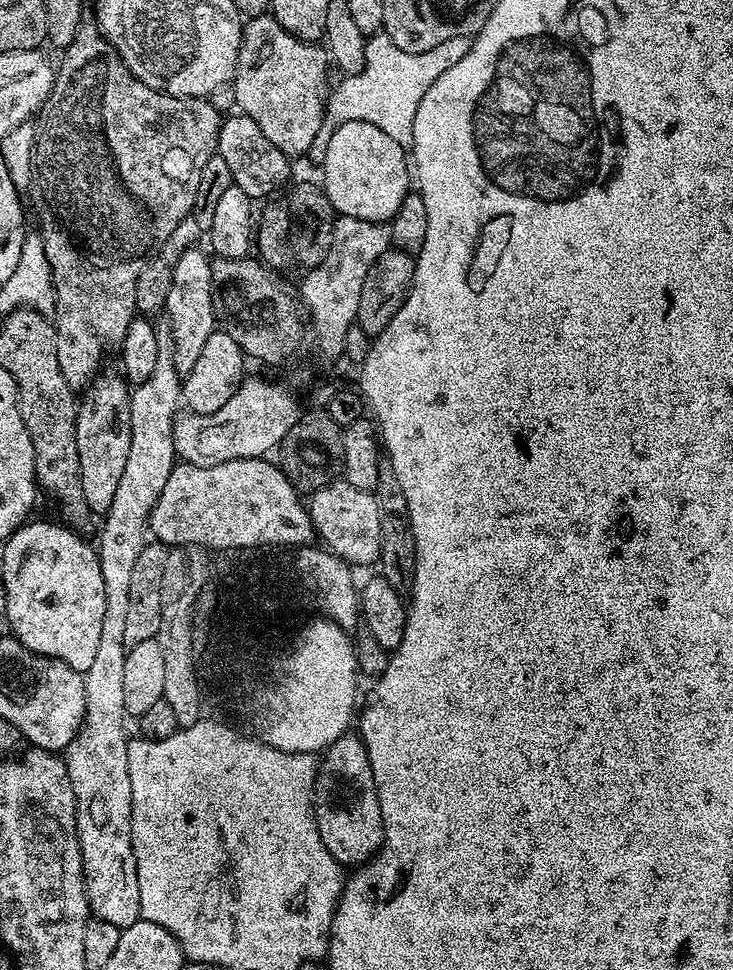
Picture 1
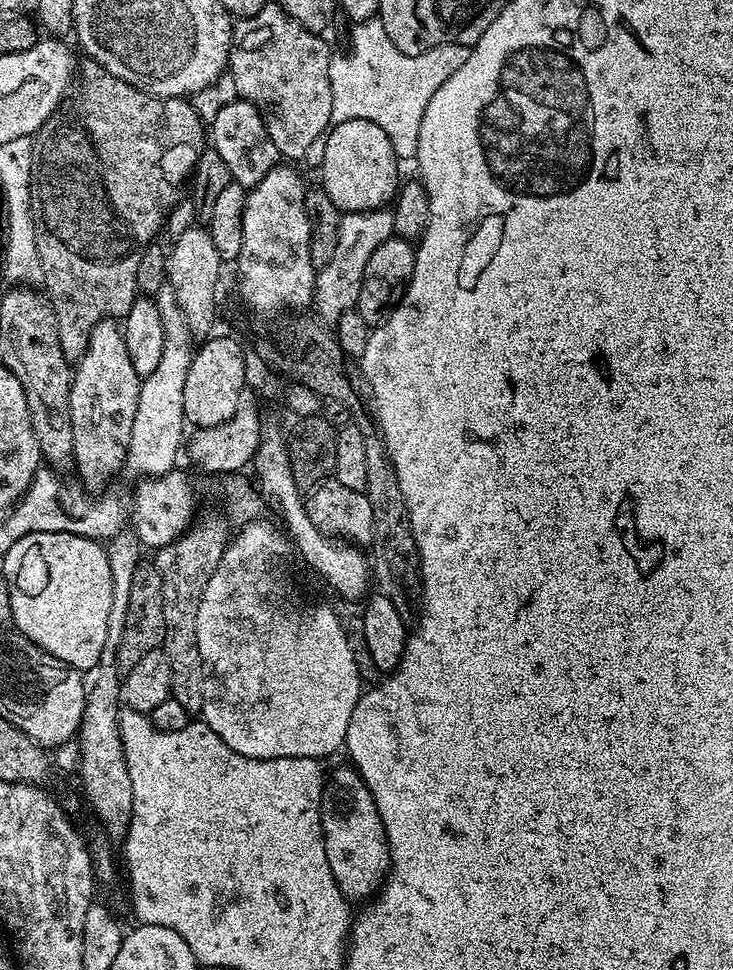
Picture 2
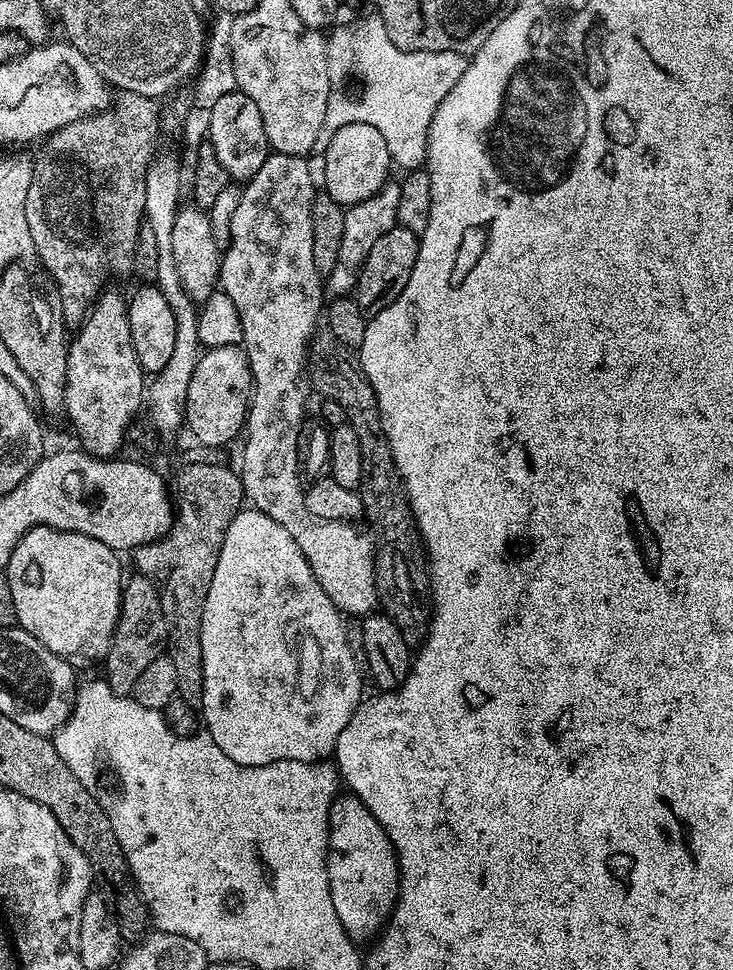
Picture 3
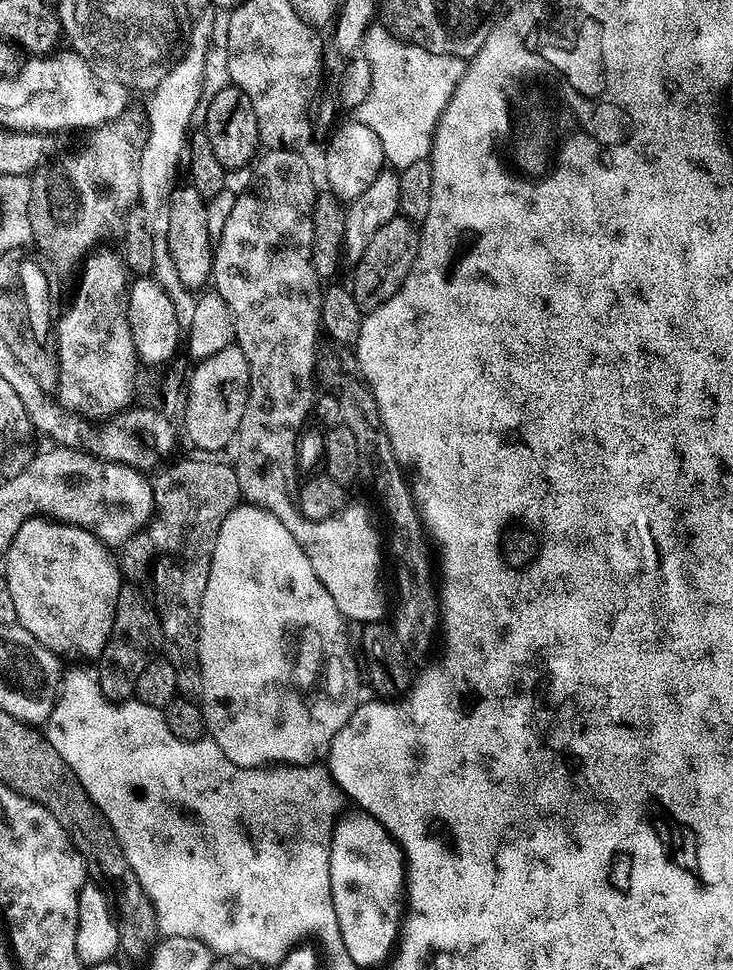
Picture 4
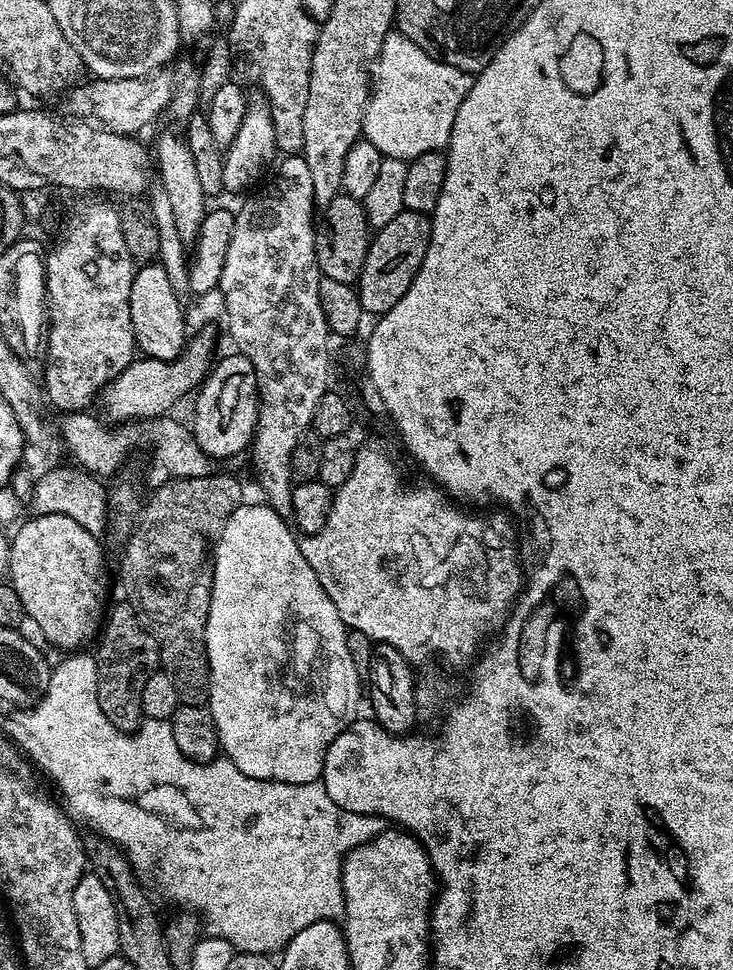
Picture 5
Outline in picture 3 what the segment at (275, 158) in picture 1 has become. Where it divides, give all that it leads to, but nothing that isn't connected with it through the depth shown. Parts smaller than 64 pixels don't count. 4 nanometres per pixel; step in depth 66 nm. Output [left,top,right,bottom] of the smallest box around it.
[206,90,270,182]

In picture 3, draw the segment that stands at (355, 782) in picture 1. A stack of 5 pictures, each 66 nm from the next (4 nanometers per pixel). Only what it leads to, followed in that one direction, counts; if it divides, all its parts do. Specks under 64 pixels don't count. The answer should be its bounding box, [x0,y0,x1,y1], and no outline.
[328,794,398,937]

